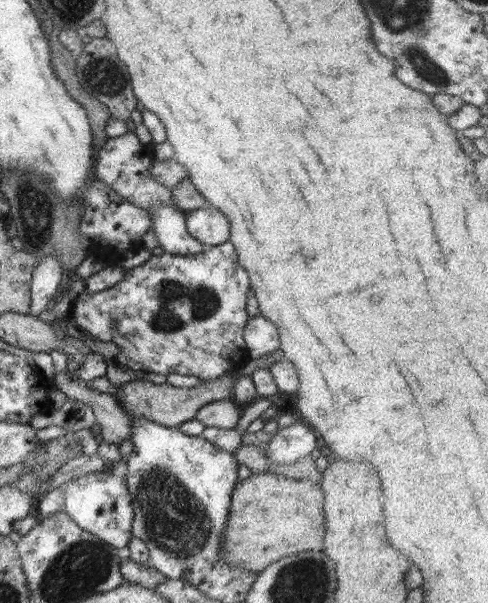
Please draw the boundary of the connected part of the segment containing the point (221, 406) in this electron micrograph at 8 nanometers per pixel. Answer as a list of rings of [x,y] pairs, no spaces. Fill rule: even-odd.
[[[220,400],[202,406],[196,414],[196,419],[206,427],[233,429],[242,415],[241,408],[233,400]]]

